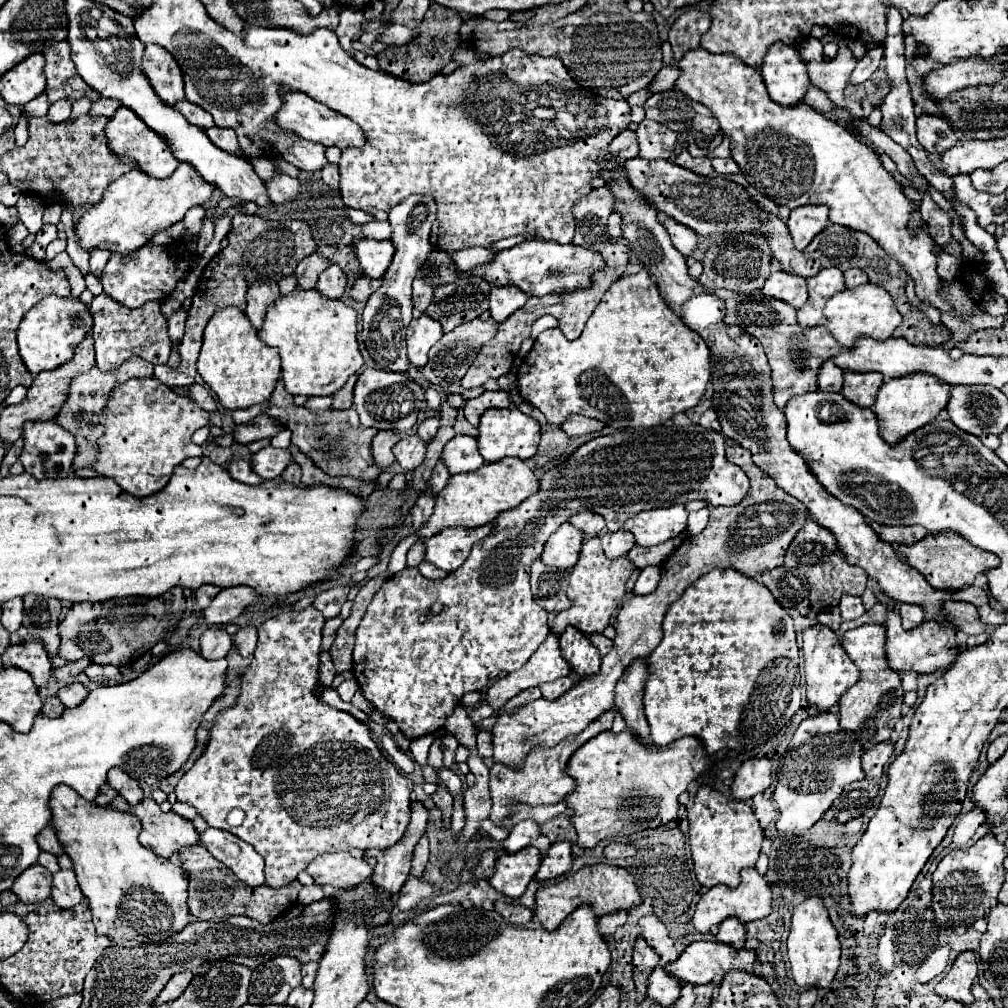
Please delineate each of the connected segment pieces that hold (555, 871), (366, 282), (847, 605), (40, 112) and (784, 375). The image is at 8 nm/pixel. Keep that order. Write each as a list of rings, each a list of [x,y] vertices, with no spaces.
[[[567,840],[555,842],[555,844],[551,844],[547,856],[541,860],[541,868],[539,868],[537,876],[535,876],[535,880],[545,882],[545,880],[559,878],[561,874],[571,870],[571,862],[573,862],[571,844]]]
[[[361,276],[359,280],[355,280],[355,286],[351,288],[351,298],[365,304],[369,300],[369,296],[379,288],[379,284],[381,284],[381,280],[373,280],[373,278]]]
[[[843,594],[841,602],[839,602],[839,608],[841,608],[841,618],[843,620],[855,620],[865,612],[865,608],[861,604],[861,598],[851,596],[851,594]]]
[[[41,94],[41,96],[37,96],[35,100],[31,100],[29,104],[25,104],[21,112],[23,112],[27,118],[35,118],[35,116],[45,116],[45,114],[47,114],[47,110],[49,110],[47,96],[45,96],[45,94]]]
[[[711,290],[715,296],[719,296],[725,302],[725,324],[739,326],[747,334],[755,336],[769,358],[771,376],[773,376],[773,390],[775,390],[775,404],[783,410],[787,400],[797,394],[807,394],[817,390],[817,372],[821,364],[829,358],[833,358],[837,352],[841,352],[841,344],[837,340],[831,340],[831,334],[825,326],[815,328],[801,328],[797,324],[797,310],[789,306],[783,300],[767,298],[761,294],[761,290],[739,294],[729,290]]]

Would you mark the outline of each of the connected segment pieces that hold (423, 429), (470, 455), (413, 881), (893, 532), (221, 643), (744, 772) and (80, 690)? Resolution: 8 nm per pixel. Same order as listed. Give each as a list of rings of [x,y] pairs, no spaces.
[[[427,418],[427,420],[423,420],[423,422],[419,424],[417,434],[419,434],[421,440],[429,442],[429,440],[437,434],[437,430],[439,430],[439,418]]]
[[[457,434],[453,440],[449,440],[443,448],[441,462],[447,466],[449,474],[461,474],[461,472],[473,472],[483,464],[483,458],[477,450],[477,440],[471,436]]]
[[[409,878],[397,896],[397,906],[399,906],[399,910],[411,910],[423,898],[431,896],[431,892],[433,892],[433,886],[429,882],[419,880],[419,878]]]
[[[883,526],[879,538],[889,544],[915,544],[925,534],[927,530],[919,526]]]
[[[209,628],[201,636],[201,656],[207,660],[225,658],[231,646],[231,636],[223,628]]]
[[[751,758],[741,764],[733,778],[731,792],[737,800],[751,800],[755,794],[765,792],[771,786],[771,760]]]
[[[71,684],[65,686],[57,692],[57,698],[65,704],[65,708],[77,708],[85,698],[87,698],[89,690],[83,684]]]

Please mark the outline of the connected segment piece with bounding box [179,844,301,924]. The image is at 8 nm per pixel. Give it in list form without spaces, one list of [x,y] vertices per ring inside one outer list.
[[[201,844],[187,846],[179,850],[179,860],[183,870],[189,874],[189,912],[197,920],[213,920],[213,918],[225,918],[225,916],[249,916],[261,924],[273,922],[277,916],[291,910],[297,902],[301,884],[299,880],[291,882],[283,888],[269,888],[269,886],[257,886],[251,888],[243,884],[225,864],[215,860],[207,848]]]

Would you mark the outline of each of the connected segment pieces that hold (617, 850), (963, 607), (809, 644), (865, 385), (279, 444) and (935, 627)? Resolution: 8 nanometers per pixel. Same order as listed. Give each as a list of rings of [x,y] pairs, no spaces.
[[[611,842],[611,844],[607,844],[605,846],[605,850],[603,850],[603,854],[605,854],[605,858],[629,858],[629,856],[633,856],[635,854],[635,848],[631,846],[631,844],[621,844],[621,842]]]
[[[949,600],[945,604],[945,610],[947,610],[947,620],[955,622],[961,628],[961,632],[965,632],[965,634],[985,632],[985,624],[979,620],[979,614],[977,614],[975,606],[971,606],[967,602]]]
[[[815,624],[803,632],[803,658],[805,658],[807,700],[811,706],[819,708],[819,712],[831,710],[839,702],[843,692],[859,680],[859,668],[851,662],[851,658],[843,650],[839,636],[823,624]]]
[[[845,372],[845,384],[841,394],[847,400],[853,400],[853,404],[859,408],[871,408],[881,384],[883,376],[877,372]]]
[[[284,428],[271,439],[271,445],[276,448],[287,449],[291,444],[291,432]]]
[[[893,610],[887,612],[885,626],[887,626],[887,662],[891,670],[897,670],[897,672],[911,670],[917,674],[931,674],[935,670],[947,668],[959,654],[957,634],[955,634],[955,628],[951,626],[941,626],[937,622],[923,622],[913,632],[907,632],[903,630],[899,616]]]

